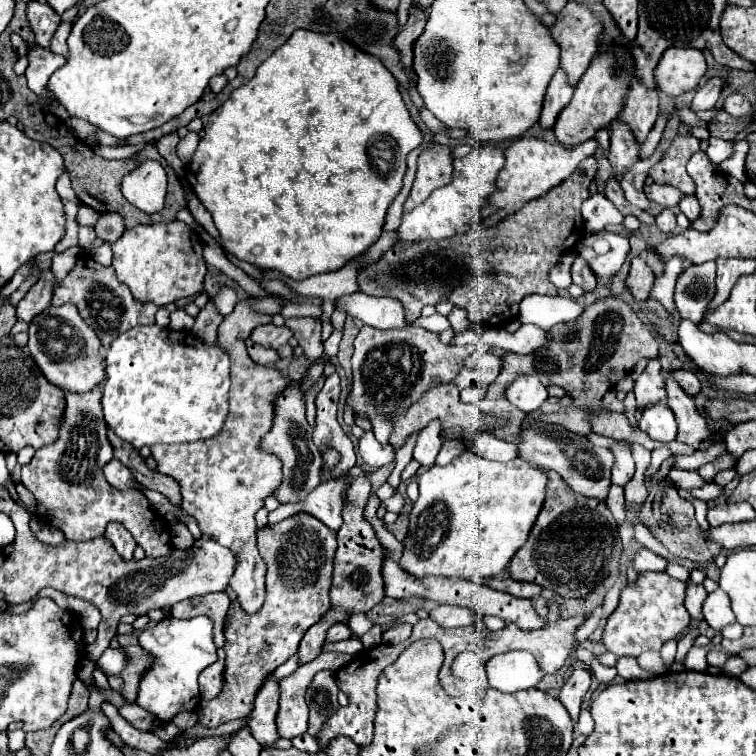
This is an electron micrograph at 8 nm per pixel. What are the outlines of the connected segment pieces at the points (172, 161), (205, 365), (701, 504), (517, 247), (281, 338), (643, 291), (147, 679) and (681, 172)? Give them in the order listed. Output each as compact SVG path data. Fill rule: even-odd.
M170 133L170 135L166 135L166 137L162 137L158 141L158 151L168 161L168 165L178 173L178 177L184 177L184 165L182 165L182 161L176 155L178 141L180 141L180 137L176 133Z
M138 325L116 337L106 355L106 383L102 409L106 423L118 437L136 449L156 443L198 441L216 435L228 413L230 357L220 347L200 345L190 331L172 331L158 325Z
M679 489L678 492L681 497L684 497L685 499L690 499L690 501L692 501L695 507L696 520L701 529L704 530L705 533L708 533L710 525L706 520L706 514L707 514L706 503L700 499L693 497L689 492L684 492L684 490Z
M594 157L584 159L572 177L562 181L556 189L550 189L544 197L528 201L522 209L516 213L506 215L500 223L492 225L490 229L484 225L470 227L466 233L460 233L450 239L440 241L402 241L396 243L392 249L388 249L380 259L374 263L362 265L358 271L358 287L360 291L370 291L368 295L374 297L394 297L404 303L408 321L414 321L420 317L420 311L424 305L438 305L442 301L452 301L456 307L464 309L468 313L468 319L476 325L486 325L490 329L502 329L508 323L518 319L518 303L526 295L556 295L556 287L548 281L548 271L558 263L558 259L570 249L570 245L576 245L582 235L582 213L580 205L590 195L588 187L596 175L596 161ZM544 209L548 209L550 217L544 217Z
M260 325L252 331L250 339L264 345L264 347L272 347L272 349L280 349L282 345L286 345L290 339L294 337L294 331L288 329L286 325L276 327L276 325Z
M642 257L632 259L632 267L630 267L630 275L626 279L626 285L630 287L634 299L638 299L638 301L644 301L650 295L654 283L650 283L650 269Z
M168 617L160 621L156 627L146 629L138 635L140 645L156 657L156 663L144 675L142 685L138 689L136 703L142 709L154 713L162 721L170 721L176 713L194 711L198 707L198 675L218 659L212 629L214 621L210 617L192 617L184 621Z
M678 135L660 163L650 169L650 177L658 185L672 185L682 193L692 193L692 179L686 173L688 159L700 149L700 141L692 135Z

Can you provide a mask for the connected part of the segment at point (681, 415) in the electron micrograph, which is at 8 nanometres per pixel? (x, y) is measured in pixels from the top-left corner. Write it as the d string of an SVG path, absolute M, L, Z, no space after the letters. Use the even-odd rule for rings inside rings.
M672 373L666 375L666 391L668 391L668 407L672 409L676 421L678 421L678 441L684 441L698 449L698 445L712 437L712 431L708 429L708 423L704 421L704 415L700 415L694 397L690 397L674 379Z

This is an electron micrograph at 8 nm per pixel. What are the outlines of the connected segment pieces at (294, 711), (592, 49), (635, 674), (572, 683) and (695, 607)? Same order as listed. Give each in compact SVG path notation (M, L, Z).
M322 651L314 661L302 665L296 673L280 679L280 713L276 717L280 737L294 739L308 731L308 705L304 701L304 693L312 677L322 669L342 669L352 659L352 655Z
M568 1L566 7L562 9L562 13L556 19L556 25L552 27L552 37L556 39L556 43L560 45L560 67L564 67L564 71L568 73L572 85L578 83L578 79L584 75L584 71L588 69L592 57L598 51L598 39L604 33L604 25L602 21L592 13L592 9L584 3L576 3L576 1Z
M630 655L618 657L616 669L618 669L618 675L620 675L622 679L648 679L648 677L654 675L652 671L642 669L642 667L638 665L638 659L636 659L636 657L630 657Z
M576 669L570 679L564 683L564 687L560 689L558 701L568 709L570 717L574 723L578 723L578 715L580 715L580 703L584 693L590 687L590 673L586 669Z
M688 581L684 605L686 605L686 611L690 613L692 619L702 619L702 617L700 617L700 605L702 605L702 601L704 601L704 595L708 595L708 593L704 591L702 585L696 585L696 583Z

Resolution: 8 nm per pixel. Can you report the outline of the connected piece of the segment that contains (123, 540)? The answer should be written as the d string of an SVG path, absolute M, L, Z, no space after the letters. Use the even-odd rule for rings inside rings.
M112 521L108 527L106 527L106 533L108 541L112 541L112 545L116 547L116 551L124 557L124 559L132 559L132 553L136 549L136 541L132 537L132 533L118 521Z

